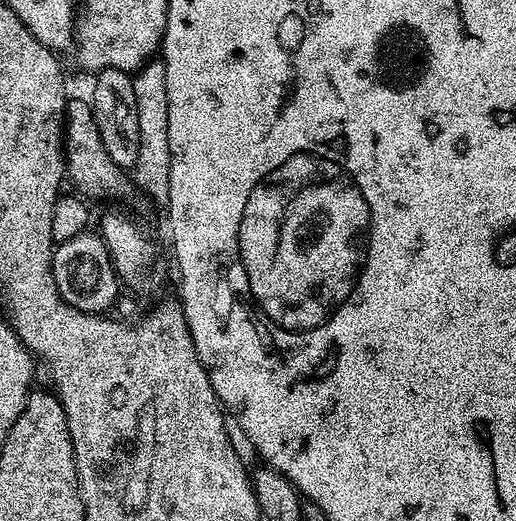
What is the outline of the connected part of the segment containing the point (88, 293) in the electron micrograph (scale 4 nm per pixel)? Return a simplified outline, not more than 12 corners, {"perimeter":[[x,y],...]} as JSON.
{"perimeter":[[99,234],[57,244],[57,292],[104,315],[122,284]]}

